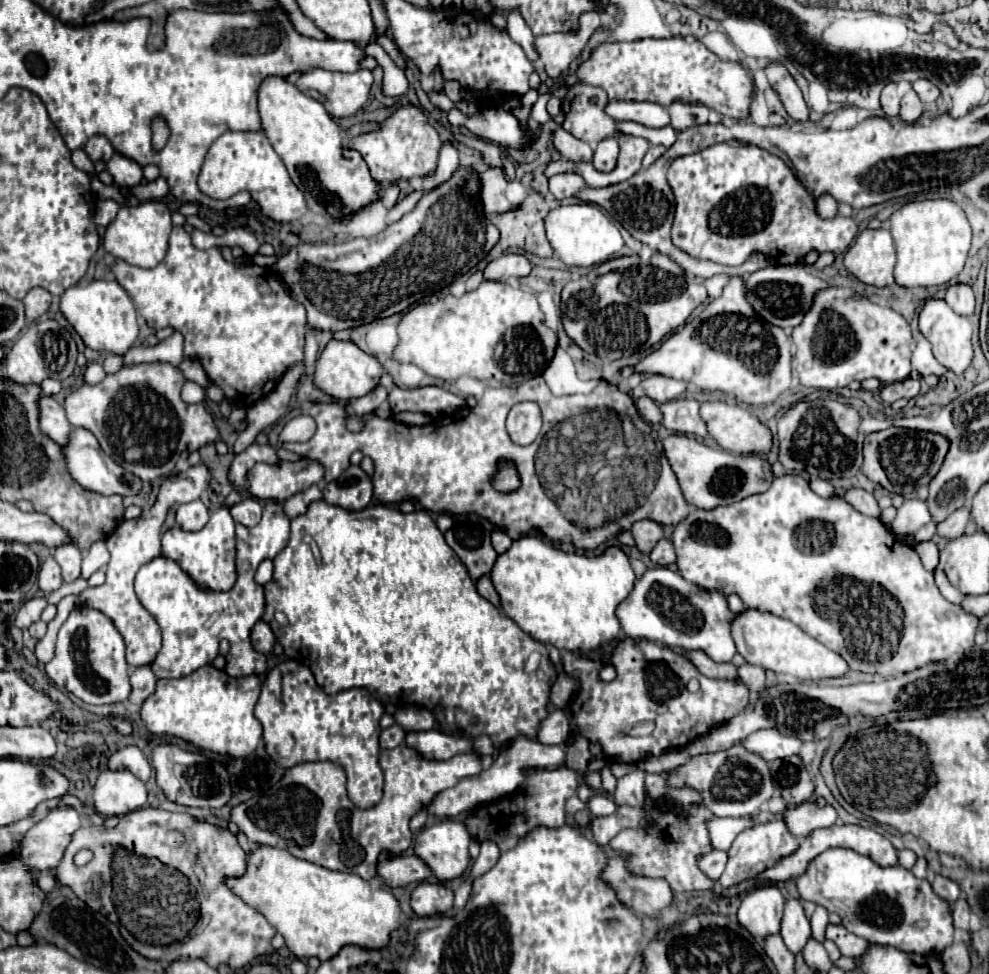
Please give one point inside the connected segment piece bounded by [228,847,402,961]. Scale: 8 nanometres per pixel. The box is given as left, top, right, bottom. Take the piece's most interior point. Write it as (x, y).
(318, 911)

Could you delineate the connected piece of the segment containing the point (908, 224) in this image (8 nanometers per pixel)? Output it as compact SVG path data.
M924 199L902 205L890 217L890 233L898 255L894 279L902 287L932 287L956 279L964 267L972 239L968 217L952 199Z

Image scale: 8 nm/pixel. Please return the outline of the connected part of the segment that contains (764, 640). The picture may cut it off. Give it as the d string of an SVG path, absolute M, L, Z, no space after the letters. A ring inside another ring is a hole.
M746 609L734 615L734 619L730 621L730 631L738 653L748 663L760 665L774 673L788 673L798 679L826 679L826 677L844 675L848 671L846 661L838 653L824 647L814 637L806 635L798 625L778 615L764 613L758 609Z

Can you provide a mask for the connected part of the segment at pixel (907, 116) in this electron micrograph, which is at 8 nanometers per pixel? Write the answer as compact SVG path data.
M908 91L904 97L902 97L902 109L900 109L900 117L906 121L906 123L914 123L918 121L918 117L924 113L924 105L922 101L918 99L918 95L914 91Z

